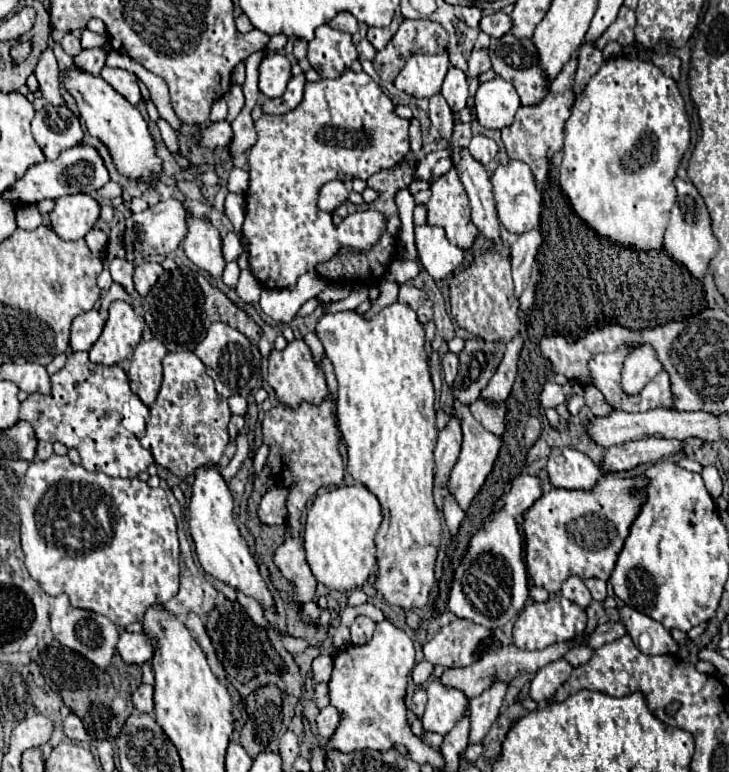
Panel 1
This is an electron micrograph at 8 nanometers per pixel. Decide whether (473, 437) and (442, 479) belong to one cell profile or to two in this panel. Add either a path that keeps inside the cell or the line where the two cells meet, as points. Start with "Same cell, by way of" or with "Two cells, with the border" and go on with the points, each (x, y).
Two cells, with the border (447, 487), (450, 482), (450, 473), (458, 462), (463, 441), (460, 420), (453, 414)

